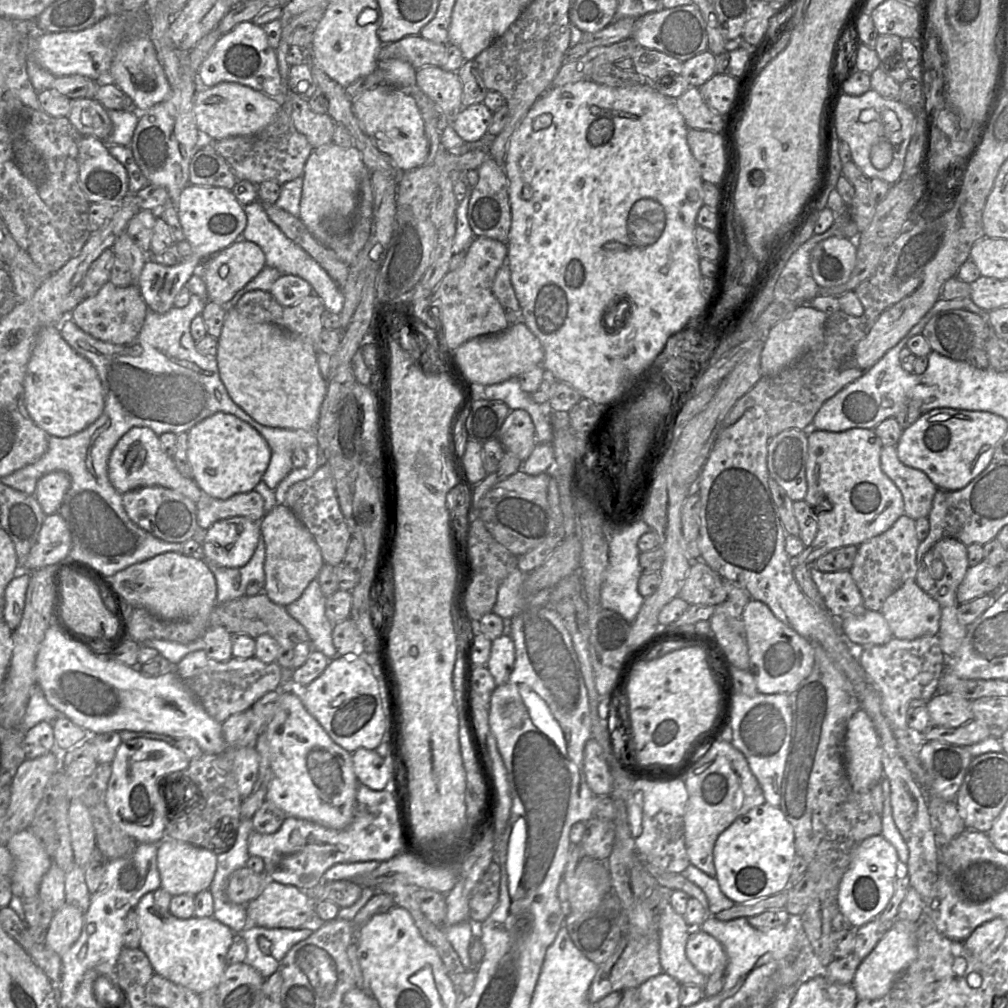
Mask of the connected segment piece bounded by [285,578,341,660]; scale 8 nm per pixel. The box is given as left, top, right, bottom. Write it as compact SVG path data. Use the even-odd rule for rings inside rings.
M315 578L308 584L302 595L285 606L285 609L290 616L304 626L313 650L323 653L330 660L341 655L337 655L332 642L334 625L325 614L326 598Z

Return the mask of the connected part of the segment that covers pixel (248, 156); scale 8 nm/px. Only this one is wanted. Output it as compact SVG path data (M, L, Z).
M282 108L276 120L255 135L209 142L214 151L227 162L237 180L249 181L254 185L273 181L282 186L302 177L306 161L313 151L306 137L300 134L291 123L291 115L283 112Z

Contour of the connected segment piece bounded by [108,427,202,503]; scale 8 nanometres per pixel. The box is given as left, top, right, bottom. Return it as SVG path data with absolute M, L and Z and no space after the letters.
M134 427L118 441L109 458L108 476L120 494L143 487L162 486L175 490L194 503L202 496L202 490L193 478L187 478L179 472L174 459L163 450L159 436L147 427Z

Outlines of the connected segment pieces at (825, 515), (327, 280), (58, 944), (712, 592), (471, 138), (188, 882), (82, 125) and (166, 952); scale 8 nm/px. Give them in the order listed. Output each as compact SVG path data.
M852 428L842 432L808 430L807 493L804 500L814 511L818 527L812 543L796 557L791 557L793 567L799 564L813 566L820 556L835 548L848 545L858 546L889 529L904 514L901 492L880 467L880 454L883 446L874 429Z
M260 201L252 202L243 208L247 216L247 226L242 233L242 239L253 242L262 249L266 266L275 268L282 274L295 275L307 281L323 302L325 309L339 315L344 306L344 295L329 274L300 246L284 235L269 219Z
M65 903L55 911L44 944L62 956L79 938L84 914L79 907Z
M700 560L690 567L679 596L689 605L718 605L727 598L726 581Z
M483 103L473 104L462 108L451 127L465 143L478 142L486 136L492 116Z
M164 838L158 844L157 868L161 878L161 888L171 896L190 894L195 896L208 890L217 869L218 854L176 839Z
M94 98L71 99L69 121L82 135L106 141L113 129L107 110Z
M154 892L145 894L134 908L141 934L139 948L148 957L154 973L186 987L197 994L218 986L227 966L226 954L235 933L214 917L180 919L171 913L161 913Z

